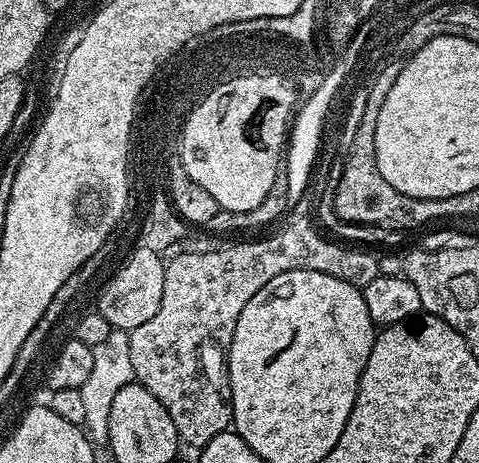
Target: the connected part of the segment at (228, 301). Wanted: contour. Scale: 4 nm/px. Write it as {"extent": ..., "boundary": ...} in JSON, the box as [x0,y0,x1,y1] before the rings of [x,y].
{"extent":[129,200,378,446],"boundary":[[[309,200],[298,207],[298,217],[289,221],[285,230],[273,239],[262,235],[259,241],[226,243],[220,251],[178,255],[167,260],[160,311],[148,323],[129,330],[135,382],[151,392],[168,411],[183,446],[207,445],[216,435],[231,428],[234,420],[230,390],[232,335],[240,311],[244,311],[248,299],[268,279],[276,279],[284,271],[320,271],[361,290],[378,277],[378,263],[372,263],[366,255],[325,245],[315,237],[308,217],[302,217],[302,213],[312,213]]]}

